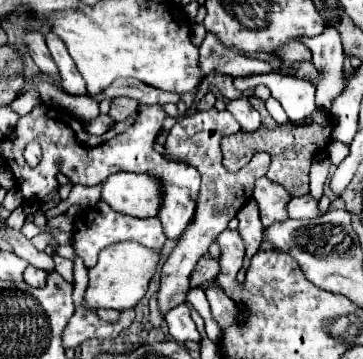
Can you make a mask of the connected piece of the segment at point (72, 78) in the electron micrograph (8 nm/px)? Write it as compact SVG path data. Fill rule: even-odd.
M48 32L46 34L46 44L50 48L50 54L58 66L60 78L62 78L62 86L68 94L86 94L86 86L84 86L84 78L80 76L76 64L72 62L72 56L68 54L64 42L60 38L56 38L56 34Z

